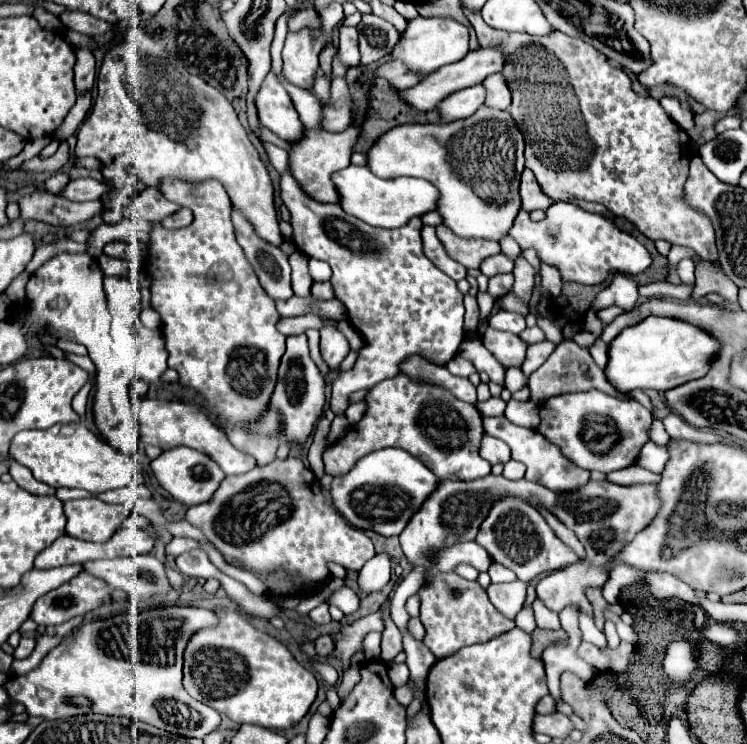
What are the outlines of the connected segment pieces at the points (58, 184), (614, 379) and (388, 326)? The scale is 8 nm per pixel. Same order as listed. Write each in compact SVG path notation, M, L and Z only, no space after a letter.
M54 173L50 179L45 182L45 190L49 193L58 193L60 189L66 187L66 183L70 181L68 173Z
M646 317L634 327L624 329L608 351L608 381L620 391L632 389L656 389L668 391L692 379L700 379L710 371L710 363L720 349L720 341L708 331L690 325L688 321L668 317Z
M282 173L280 177L280 197L290 211L290 225L294 229L292 239L296 247L312 259L326 261L332 267L332 287L336 299L342 301L346 307L350 323L360 331L364 337L364 347L358 351L358 361L354 369L340 373L340 377L332 385L332 399L330 409L334 415L344 415L350 405L350 395L360 389L372 389L384 379L396 377L400 373L398 365L410 355L422 355L438 365L446 365L458 351L458 345L464 339L464 305L462 293L458 291L456 283L442 273L422 251L422 219L416 217L404 229L376 229L348 213L340 205L334 203L320 203L312 199L292 177L292 173Z

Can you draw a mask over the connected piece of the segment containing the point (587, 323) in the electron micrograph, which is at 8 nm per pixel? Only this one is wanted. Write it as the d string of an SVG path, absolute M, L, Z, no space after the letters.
M592 307L592 309L588 309L588 313L584 315L584 329L586 329L586 331L590 331L590 333L594 333L596 337L600 337L600 335L602 335L604 325L602 325L602 321L598 319L598 315L596 315L596 309L594 309L594 307Z

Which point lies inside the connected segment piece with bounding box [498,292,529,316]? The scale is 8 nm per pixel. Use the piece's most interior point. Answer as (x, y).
(510, 302)

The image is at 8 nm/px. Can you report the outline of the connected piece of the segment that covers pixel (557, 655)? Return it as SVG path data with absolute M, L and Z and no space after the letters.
M578 634L572 635L572 639L570 639L570 635L568 637L569 638L567 638L566 641L562 641L562 643L552 643L552 645L548 645L548 647L544 649L542 661L544 661L544 665L546 665L550 695L560 701L558 711L572 715L572 707L570 707L570 705L564 705L562 699L560 699L558 679L560 679L562 671L567 671L573 667L578 668L578 671L583 674L583 679L590 681L595 676L596 670L591 665L589 669L585 667L586 663L577 655L577 649L581 643L581 638L578 638Z

